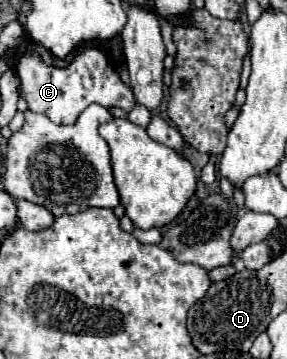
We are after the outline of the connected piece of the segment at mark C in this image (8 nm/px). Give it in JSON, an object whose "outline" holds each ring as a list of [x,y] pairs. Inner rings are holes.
{"outline":[[[75,46],[73,60],[63,68],[47,64],[35,52],[25,52],[17,62],[17,76],[21,80],[19,94],[27,100],[29,110],[47,116],[55,124],[77,122],[79,114],[93,102],[97,102],[105,108],[115,106],[125,112],[129,112],[135,106],[133,92],[121,82],[119,74],[115,72],[115,68],[109,62],[109,58],[97,48]]]}

